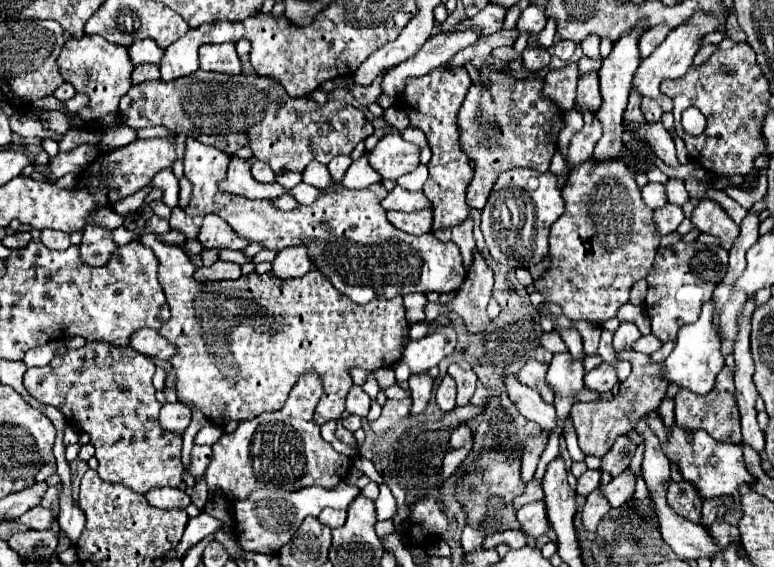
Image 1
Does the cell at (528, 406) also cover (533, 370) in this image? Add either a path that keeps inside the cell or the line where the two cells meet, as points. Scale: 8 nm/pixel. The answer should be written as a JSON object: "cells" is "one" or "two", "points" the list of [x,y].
{"cells":"two","points":[[517,374],[518,380],[527,385],[527,387],[536,389],[541,394],[545,403],[554,404]]}

